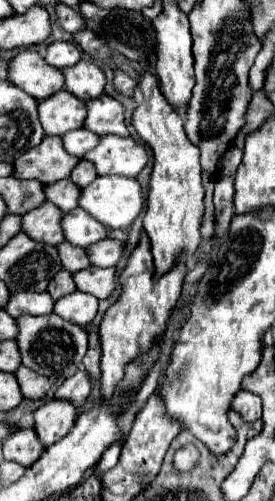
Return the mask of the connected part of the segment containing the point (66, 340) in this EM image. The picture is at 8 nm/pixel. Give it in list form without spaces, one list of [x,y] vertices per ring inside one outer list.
[[[56,313],[34,317],[34,315],[22,315],[16,319],[20,333],[16,337],[22,353],[22,365],[28,369],[52,377],[52,379],[68,379],[80,369],[80,361],[86,355],[88,349],[88,331],[76,323],[68,323]]]

